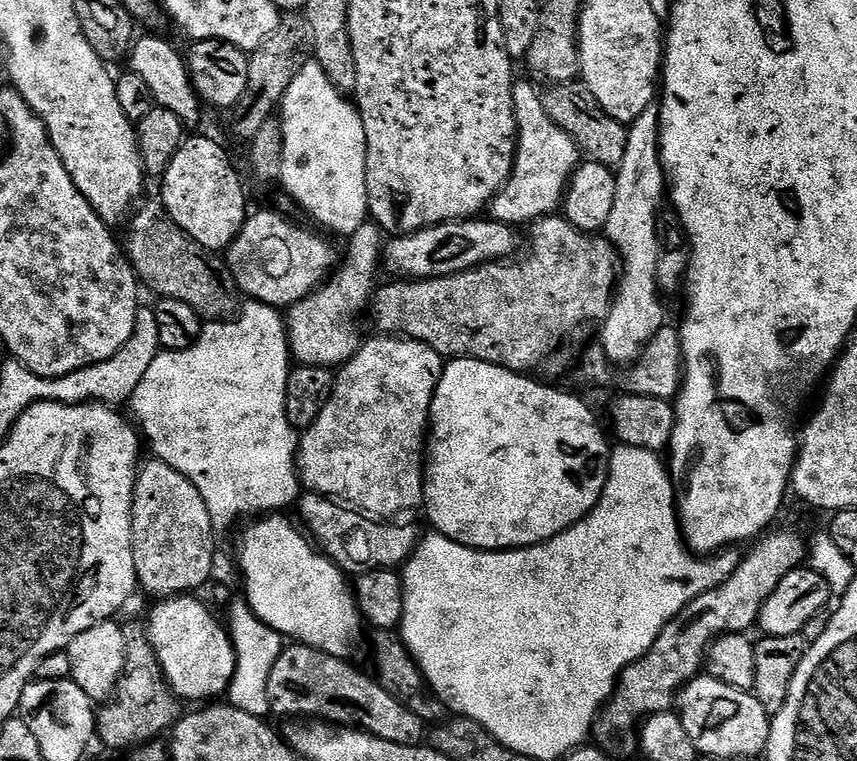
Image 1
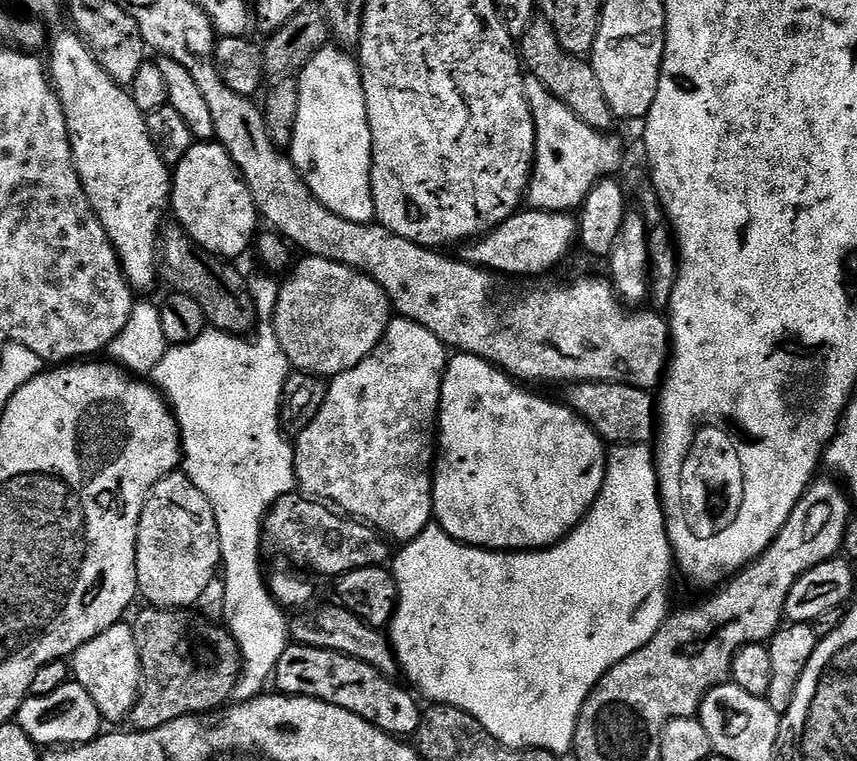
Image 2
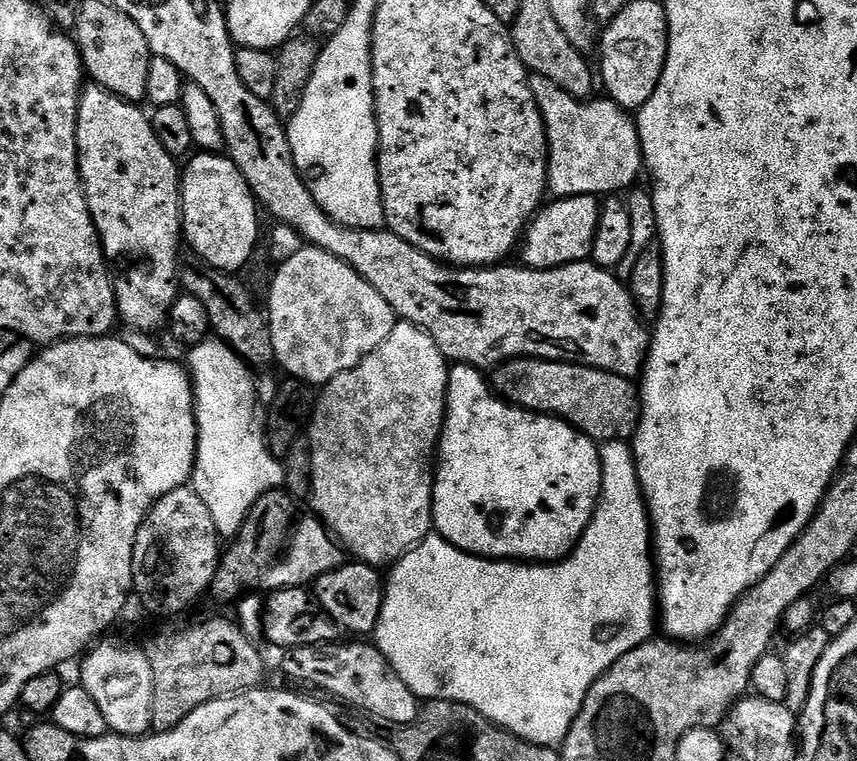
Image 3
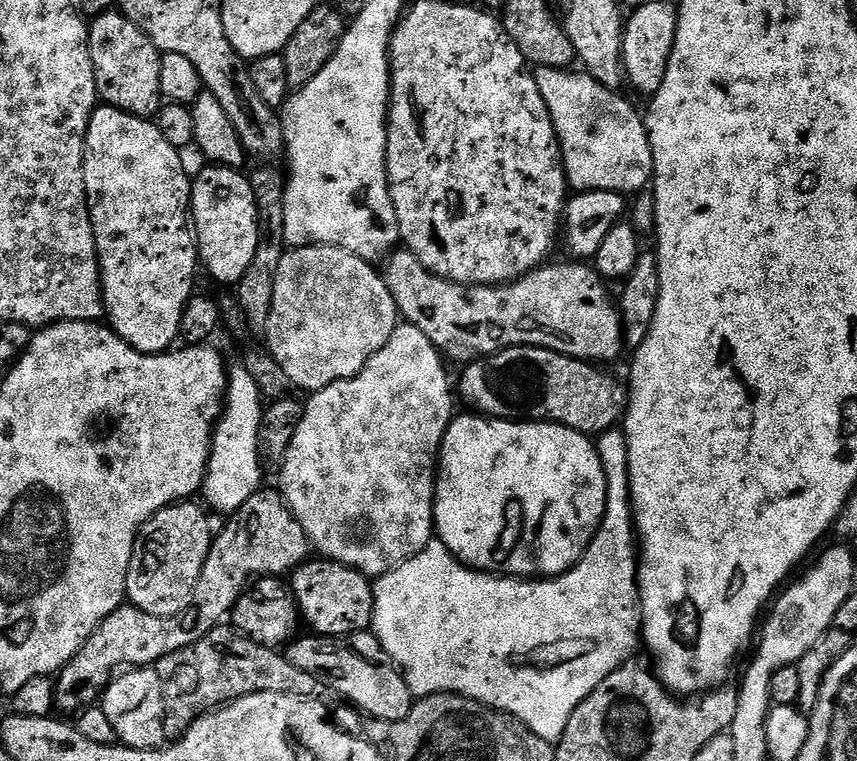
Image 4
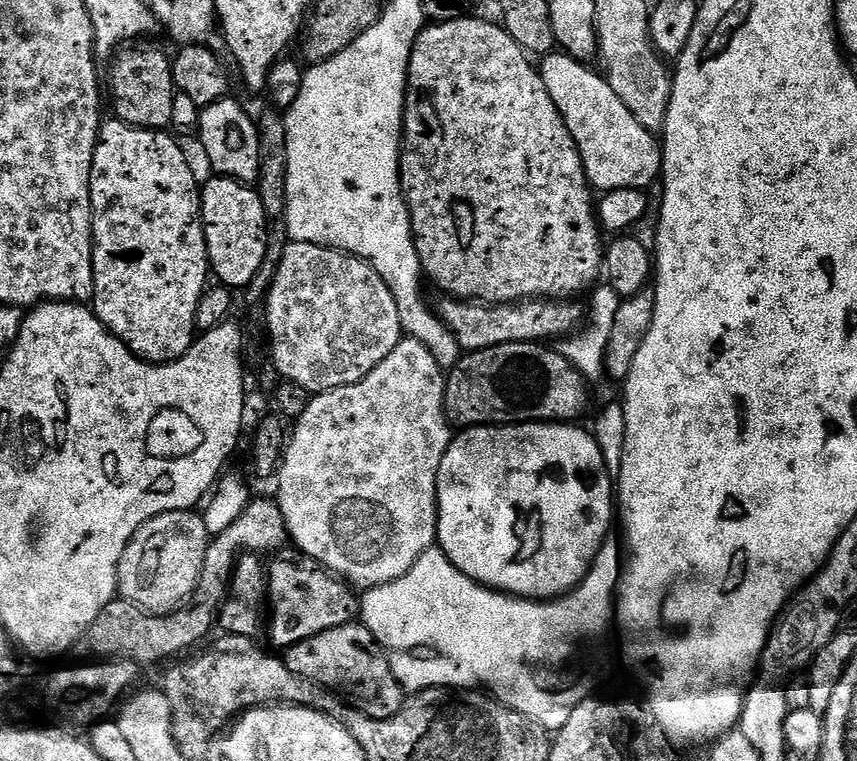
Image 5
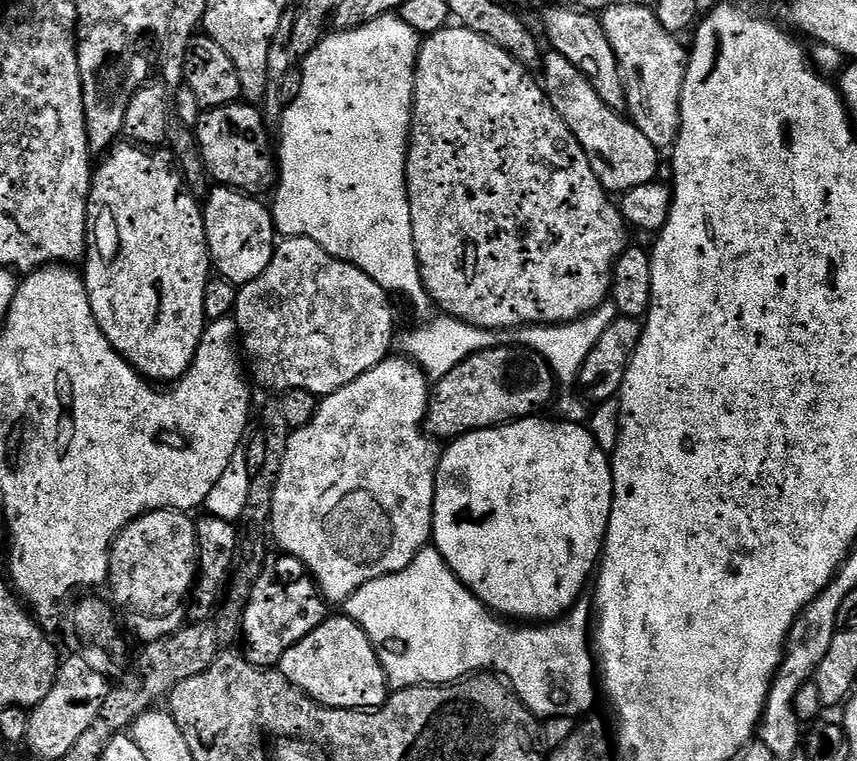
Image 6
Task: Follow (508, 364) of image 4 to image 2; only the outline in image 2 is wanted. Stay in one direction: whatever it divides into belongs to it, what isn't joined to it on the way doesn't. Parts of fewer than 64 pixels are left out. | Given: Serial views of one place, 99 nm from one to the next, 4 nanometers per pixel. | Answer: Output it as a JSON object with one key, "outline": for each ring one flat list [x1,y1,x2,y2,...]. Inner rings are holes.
{"outline":[[586,382,571,385,567,392,567,407,577,412,600,435,605,445,653,443,654,429,658,424,658,408,651,391,610,382]]}

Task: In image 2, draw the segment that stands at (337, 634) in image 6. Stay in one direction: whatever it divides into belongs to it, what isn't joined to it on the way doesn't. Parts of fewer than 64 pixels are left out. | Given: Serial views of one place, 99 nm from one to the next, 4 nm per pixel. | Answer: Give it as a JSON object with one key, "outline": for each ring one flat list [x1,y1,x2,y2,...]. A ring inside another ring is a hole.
{"outline":[[292,642,278,660,275,682,277,693,330,702,342,710,358,714,375,728,394,737,412,738,419,733,422,708,416,705,417,697,407,687,399,688,396,680,386,678,374,670,374,666,366,666,366,662,358,658]]}

